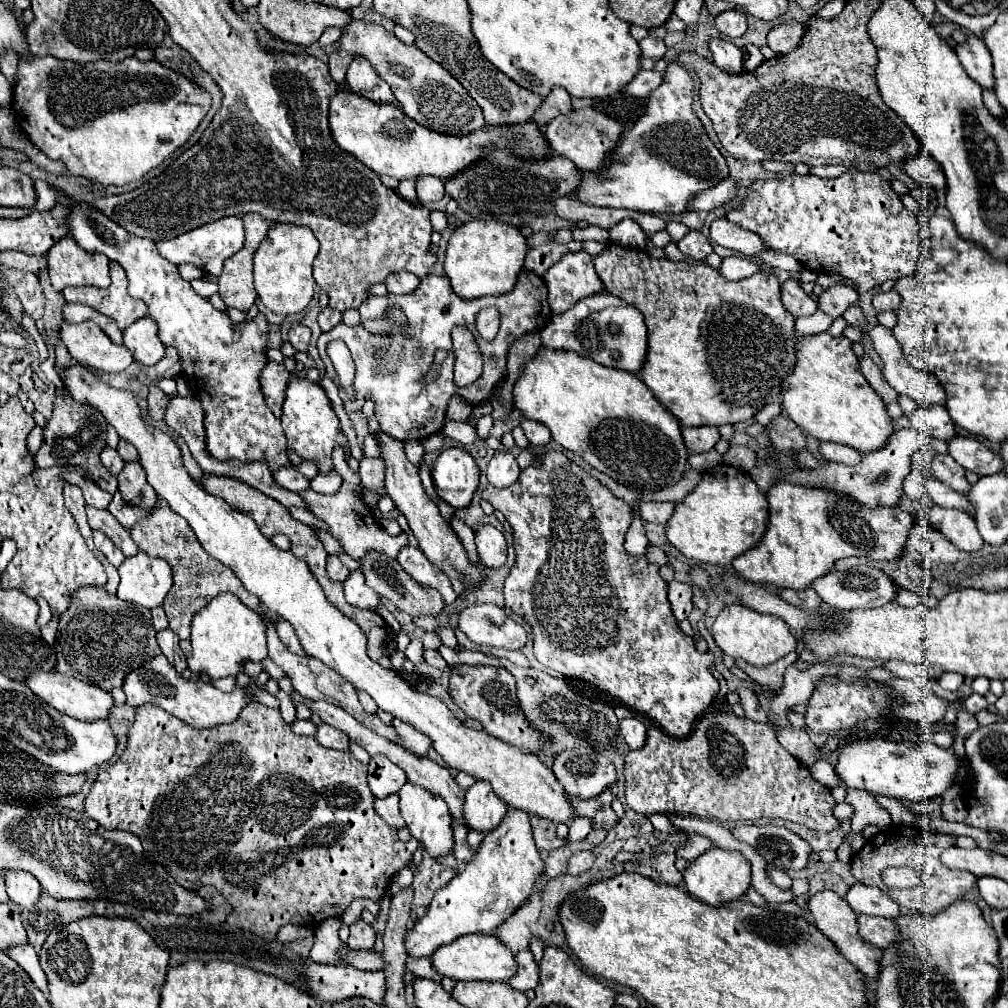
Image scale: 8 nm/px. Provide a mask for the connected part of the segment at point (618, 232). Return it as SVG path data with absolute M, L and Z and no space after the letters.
M629 218L609 228L609 240L621 248L637 248L637 250L643 250L647 244L647 236L639 228L639 224Z

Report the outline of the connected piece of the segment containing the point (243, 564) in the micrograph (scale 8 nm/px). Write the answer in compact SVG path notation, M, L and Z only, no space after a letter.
M73 364L65 370L65 386L69 388L75 400L83 400L95 406L105 416L105 420L119 432L119 436L137 448L139 462L145 468L147 480L155 488L157 496L163 498L173 512L177 512L189 522L209 556L229 566L247 592L255 594L269 612L273 612L277 618L287 620L295 628L301 646L311 658L317 658L329 668L337 670L357 690L367 692L381 710L427 734L433 740L435 750L451 768L465 772L475 780L489 782L495 794L507 806L519 808L531 816L545 818L555 826L569 824L577 818L575 808L569 802L563 786L557 782L553 770L547 768L535 754L527 754L517 746L493 738L491 734L467 728L449 712L449 708L439 698L413 690L405 680L397 676L397 672L385 670L377 662L369 660L365 648L367 638L363 636L361 628L353 620L345 618L325 598L319 582L311 574L309 566L305 566L305 560L293 558L291 552L275 548L257 530L255 522L249 516L233 510L221 498L207 494L183 468L181 452L175 444L175 438L149 426L141 418L139 406L129 392L107 386L93 372L85 370L79 364Z

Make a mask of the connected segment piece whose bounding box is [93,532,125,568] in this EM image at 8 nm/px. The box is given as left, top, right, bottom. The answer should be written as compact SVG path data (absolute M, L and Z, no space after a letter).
M93 532L93 542L95 542L95 548L97 548L115 568L121 566L121 562L125 560L125 556L123 556L123 552L121 552L105 534Z

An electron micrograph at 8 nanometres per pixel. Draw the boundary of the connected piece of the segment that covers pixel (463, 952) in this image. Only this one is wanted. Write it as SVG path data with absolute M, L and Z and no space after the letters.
M469 934L437 948L431 956L431 966L453 980L487 980L487 982L507 982L515 974L515 954L505 948L497 938L483 934Z

